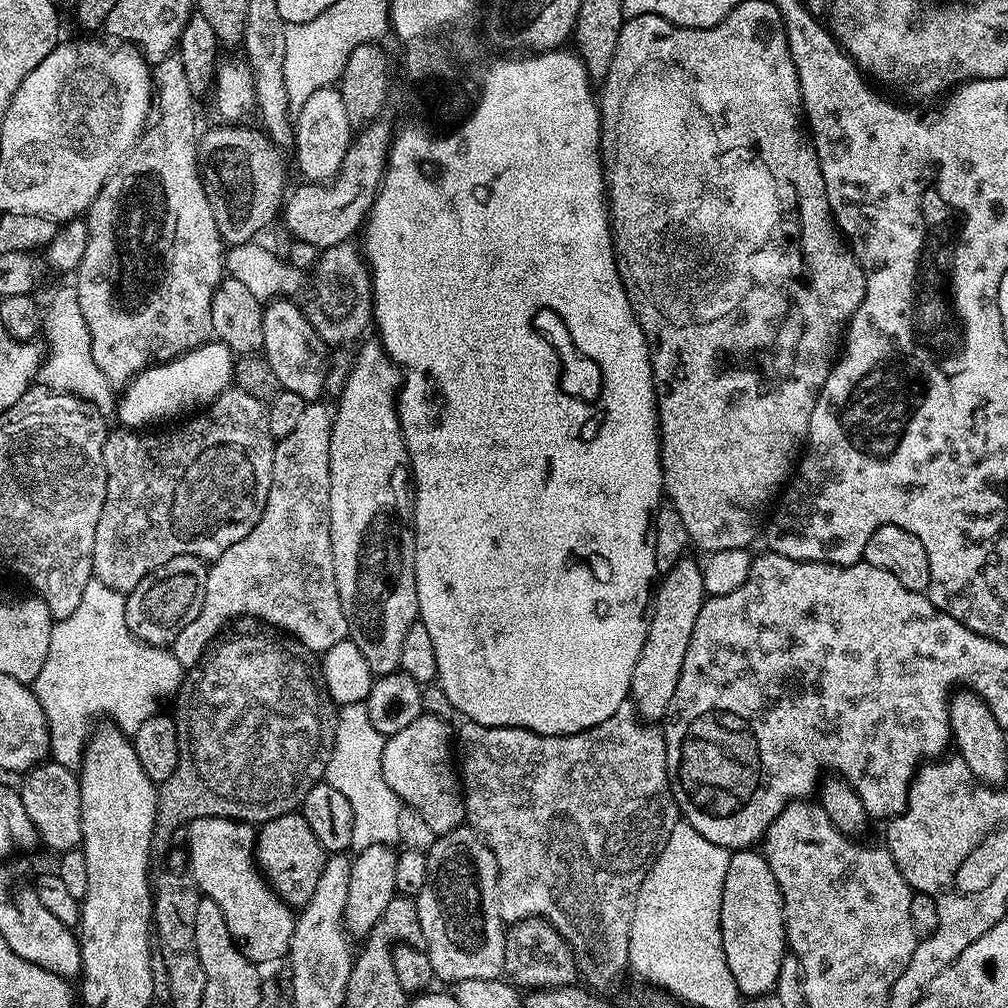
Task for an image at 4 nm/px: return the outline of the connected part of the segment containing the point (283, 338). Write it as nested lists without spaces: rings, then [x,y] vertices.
[[[277,298],[264,304],[264,317],[262,318],[262,342],[264,343],[262,355],[270,362],[270,370],[278,377],[281,389],[285,392],[298,394],[306,402],[316,402],[321,399],[320,395],[326,392],[326,356],[324,352],[326,345],[320,339],[320,335],[314,330],[314,326],[308,321],[305,309],[300,308],[292,300]]]

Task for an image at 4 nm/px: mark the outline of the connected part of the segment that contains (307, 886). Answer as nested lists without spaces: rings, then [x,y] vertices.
[[[303,811],[282,814],[282,818],[270,818],[270,822],[259,825],[256,833],[256,867],[268,882],[268,887],[293,910],[299,910],[310,902],[318,878],[322,878],[326,853],[314,838],[310,822],[306,822]]]

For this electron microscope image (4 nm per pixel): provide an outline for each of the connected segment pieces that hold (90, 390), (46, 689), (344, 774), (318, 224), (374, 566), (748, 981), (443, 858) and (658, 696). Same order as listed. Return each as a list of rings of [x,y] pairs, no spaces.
[[[75,287],[60,288],[53,294],[52,305],[49,308],[47,305],[42,316],[42,332],[45,337],[48,335],[48,344],[38,373],[39,383],[53,392],[68,392],[90,402],[105,418],[111,417],[118,404],[117,397],[112,397],[114,385],[94,362],[90,330],[86,326],[86,318],[82,318],[82,306],[78,306]]]
[[[95,578],[86,582],[86,590],[82,590],[82,599],[78,601],[74,614],[53,623],[46,662],[42,665],[38,678],[30,685],[46,714],[51,759],[73,770],[79,769],[88,737],[93,731],[92,716],[104,716],[100,718],[107,718],[125,736],[131,738],[136,735],[138,726],[146,722],[146,718],[157,715],[163,709],[160,707],[164,700],[171,701],[181,691],[180,679],[186,676],[186,670],[180,665],[178,658],[172,656],[171,651],[154,644],[142,643],[128,629],[124,617],[124,601],[125,597],[106,586],[106,582]]]
[[[367,703],[346,704],[337,711],[334,746],[324,771],[324,780],[339,790],[354,810],[354,831],[351,849],[360,851],[374,845],[393,845],[399,841],[398,814],[402,807],[399,798],[382,778],[382,750],[386,737],[374,730]]]
[[[384,122],[368,125],[367,128],[355,133],[335,180],[326,184],[300,182],[293,192],[291,189],[290,195],[282,205],[282,224],[287,228],[292,240],[301,240],[318,250],[323,250],[338,244],[347,244],[353,239],[352,235],[355,232],[357,235],[361,231],[364,221],[368,219],[368,213],[372,211],[372,203],[380,193],[380,183],[384,181],[388,166],[388,149],[392,147],[393,135],[393,129],[388,129]]]
[[[365,339],[363,343],[359,345],[360,349],[357,350],[356,356],[354,352],[354,359],[351,361],[348,377],[344,383],[343,388],[338,393],[338,399],[340,399],[340,405],[335,405],[334,415],[332,417],[332,433],[330,434],[330,542],[332,543],[332,553],[334,554],[334,578],[338,582],[338,598],[342,602],[342,610],[346,614],[348,619],[348,634],[355,646],[358,646],[358,650],[362,652],[362,657],[369,664],[369,670],[372,672],[373,677],[385,676],[391,672],[397,671],[400,667],[400,659],[402,658],[402,642],[406,642],[406,630],[410,630],[410,626],[417,623],[420,607],[418,606],[418,594],[416,593],[416,571],[414,570],[414,550],[416,549],[416,537],[414,535],[414,529],[412,526],[412,501],[414,499],[414,489],[412,486],[412,473],[410,471],[410,465],[408,463],[408,451],[406,450],[406,442],[404,441],[404,435],[400,433],[400,413],[398,411],[398,397],[400,395],[400,386],[402,383],[402,373],[399,368],[392,362],[392,357],[384,353],[384,348],[375,339]]]
[[[759,851],[732,852],[722,890],[720,929],[722,946],[726,950],[726,966],[730,966],[730,974],[734,974],[741,997],[769,995],[776,987],[778,970],[782,970],[786,955],[784,899],[774,878],[774,870],[770,870]]]
[[[461,826],[455,828],[453,832],[446,832],[437,835],[433,846],[426,853],[428,858],[428,869],[426,870],[426,882],[422,886],[422,890],[416,895],[415,902],[418,906],[418,922],[422,922],[422,938],[424,943],[422,948],[427,952],[430,958],[430,965],[433,966],[433,974],[437,981],[449,980],[449,985],[454,986],[458,982],[466,982],[467,980],[499,980],[505,975],[504,971],[504,955],[506,954],[506,922],[500,917],[498,910],[498,888],[496,883],[500,877],[496,870],[496,859],[494,854],[484,843],[484,837],[471,826]]]
[[[691,558],[680,560],[669,572],[663,573],[655,589],[654,599],[650,604],[646,642],[642,646],[642,654],[638,654],[638,663],[634,665],[634,678],[630,693],[631,703],[636,705],[637,716],[645,722],[663,721],[668,715],[668,707],[674,698],[674,690],[678,690],[678,674],[682,674],[682,661],[686,658],[686,646],[690,646],[690,634],[694,634],[694,622],[698,622],[698,610],[702,610],[706,599],[700,570],[701,565],[697,561],[695,564]]]

